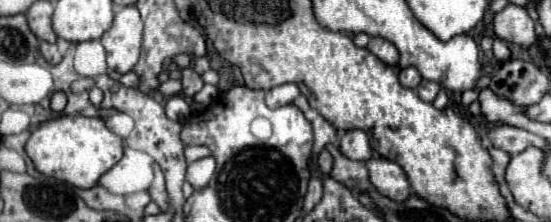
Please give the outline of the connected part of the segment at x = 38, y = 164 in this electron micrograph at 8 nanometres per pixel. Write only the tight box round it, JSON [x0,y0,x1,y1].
[25,115,123,189]

